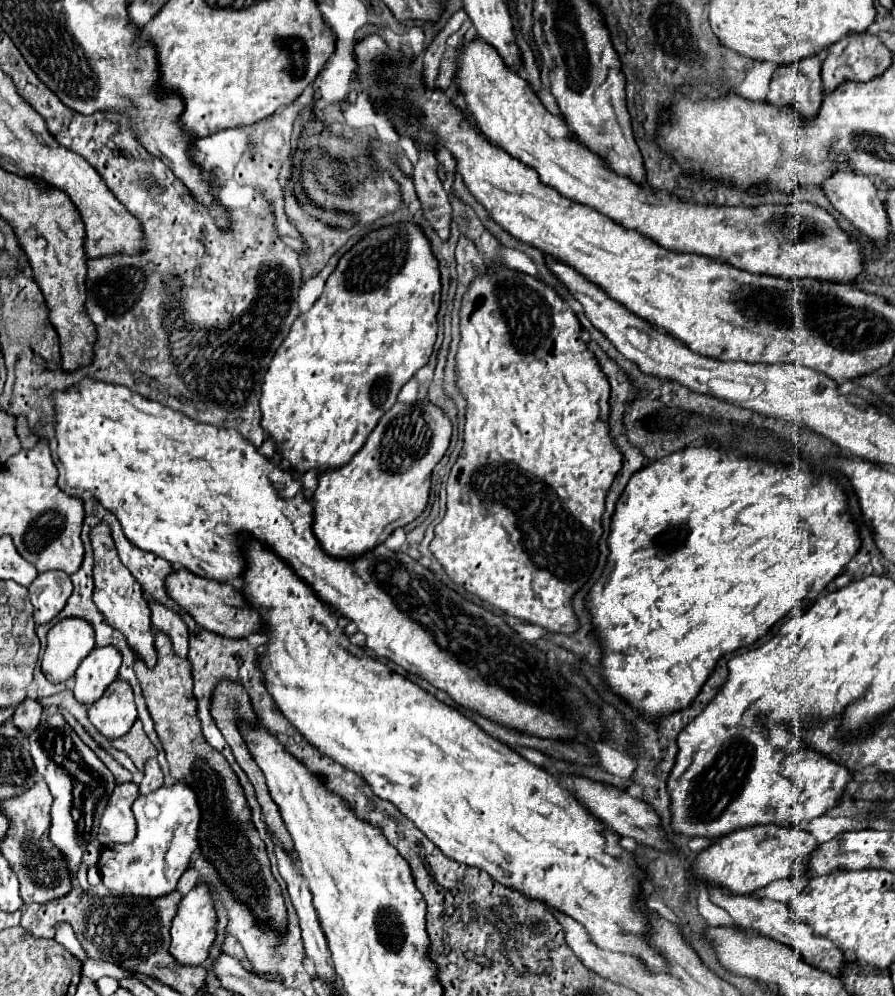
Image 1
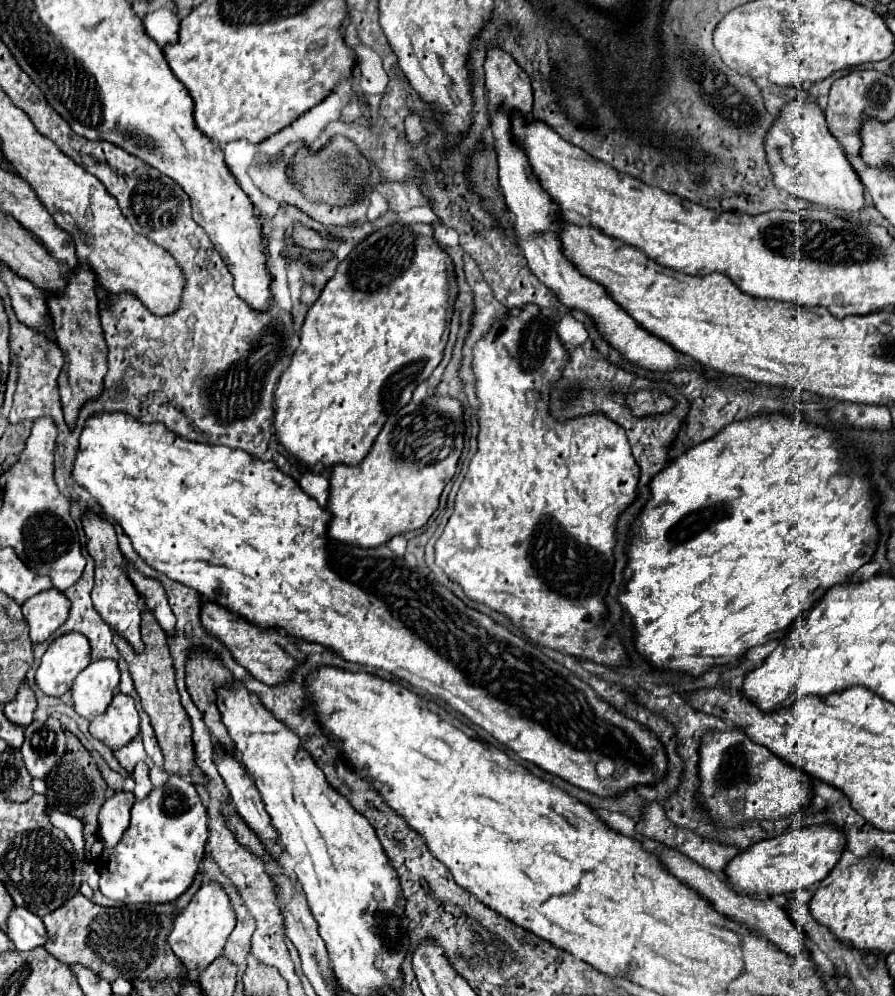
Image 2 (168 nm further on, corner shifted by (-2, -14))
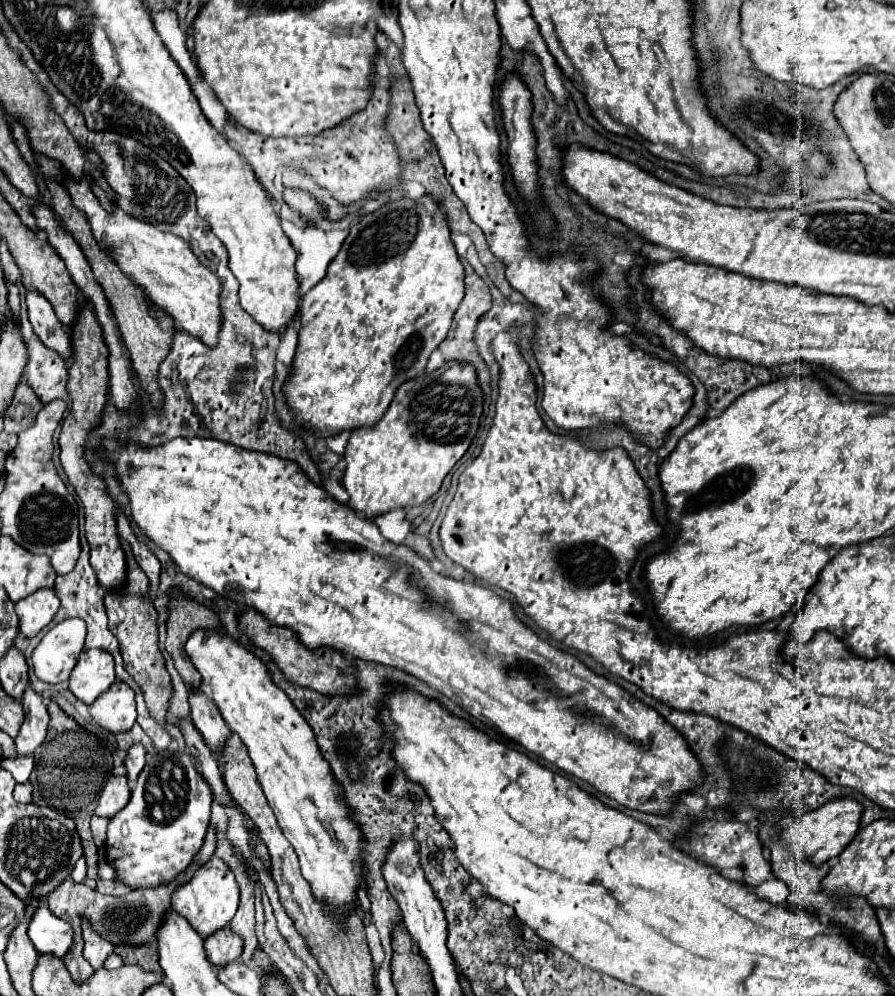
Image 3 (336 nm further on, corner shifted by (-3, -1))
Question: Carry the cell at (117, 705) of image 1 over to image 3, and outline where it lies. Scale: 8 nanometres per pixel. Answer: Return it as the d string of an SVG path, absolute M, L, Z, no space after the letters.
M115 681L113 687L91 705L91 717L111 733L129 731L137 721L133 689L123 681Z

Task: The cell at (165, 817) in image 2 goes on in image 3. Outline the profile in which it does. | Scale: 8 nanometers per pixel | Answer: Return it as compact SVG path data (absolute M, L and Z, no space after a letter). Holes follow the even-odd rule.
M163 751L147 761L145 769L139 775L137 785L131 791L129 803L109 819L107 829L107 863L115 869L117 883L123 883L131 889L139 887L159 887L169 883L173 877L183 873L189 863L193 861L193 855L203 845L207 827L209 827L209 813L211 813L211 789L205 783L205 779L197 773L191 755L187 753L169 753ZM151 815L175 815L169 821L157 823Z

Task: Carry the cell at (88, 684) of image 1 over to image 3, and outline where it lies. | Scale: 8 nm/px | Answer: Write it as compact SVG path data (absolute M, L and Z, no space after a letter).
M89 649L79 655L79 661L69 677L71 693L91 705L115 681L115 663L107 651Z

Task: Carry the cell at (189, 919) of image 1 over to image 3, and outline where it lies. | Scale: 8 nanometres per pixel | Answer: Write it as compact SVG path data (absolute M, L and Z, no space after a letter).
M215 855L203 867L199 867L197 873L193 875L193 879L189 883L181 885L171 897L171 909L177 911L181 917L185 917L203 939L207 939L215 931L227 927L229 921L233 919L233 915L237 913L237 907L239 907L237 881L235 881L233 873L229 871L229 867Z

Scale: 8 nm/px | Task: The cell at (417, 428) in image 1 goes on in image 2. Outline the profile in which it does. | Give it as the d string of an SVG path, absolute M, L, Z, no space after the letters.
M430 396L420 404L410 402L392 414L360 464L334 466L328 500L328 510L332 512L330 536L346 544L372 548L386 544L396 534L420 530L438 508L444 486L456 474L456 466L464 448L464 432L464 408L462 402L452 396Z

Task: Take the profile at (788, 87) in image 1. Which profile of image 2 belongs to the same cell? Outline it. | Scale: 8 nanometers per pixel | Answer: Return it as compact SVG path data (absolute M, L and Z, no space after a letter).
M788 102L768 132L766 156L774 174L774 184L792 196L826 210L860 212L864 208L866 200L860 178L848 164L840 142L828 132L820 106Z

